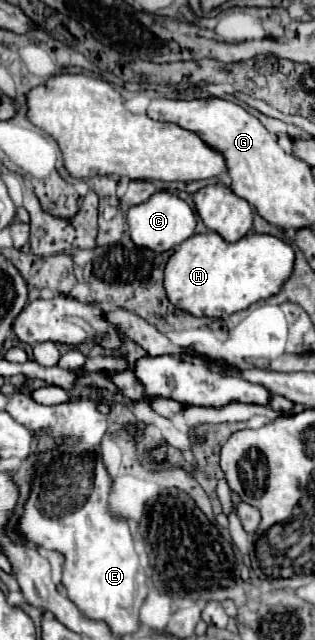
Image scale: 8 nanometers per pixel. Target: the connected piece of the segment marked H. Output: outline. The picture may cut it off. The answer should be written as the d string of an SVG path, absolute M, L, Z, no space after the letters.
M215 232L187 238L167 260L163 288L169 302L193 316L225 318L259 300L275 296L293 270L293 248L267 234L247 234L237 242L225 242Z

